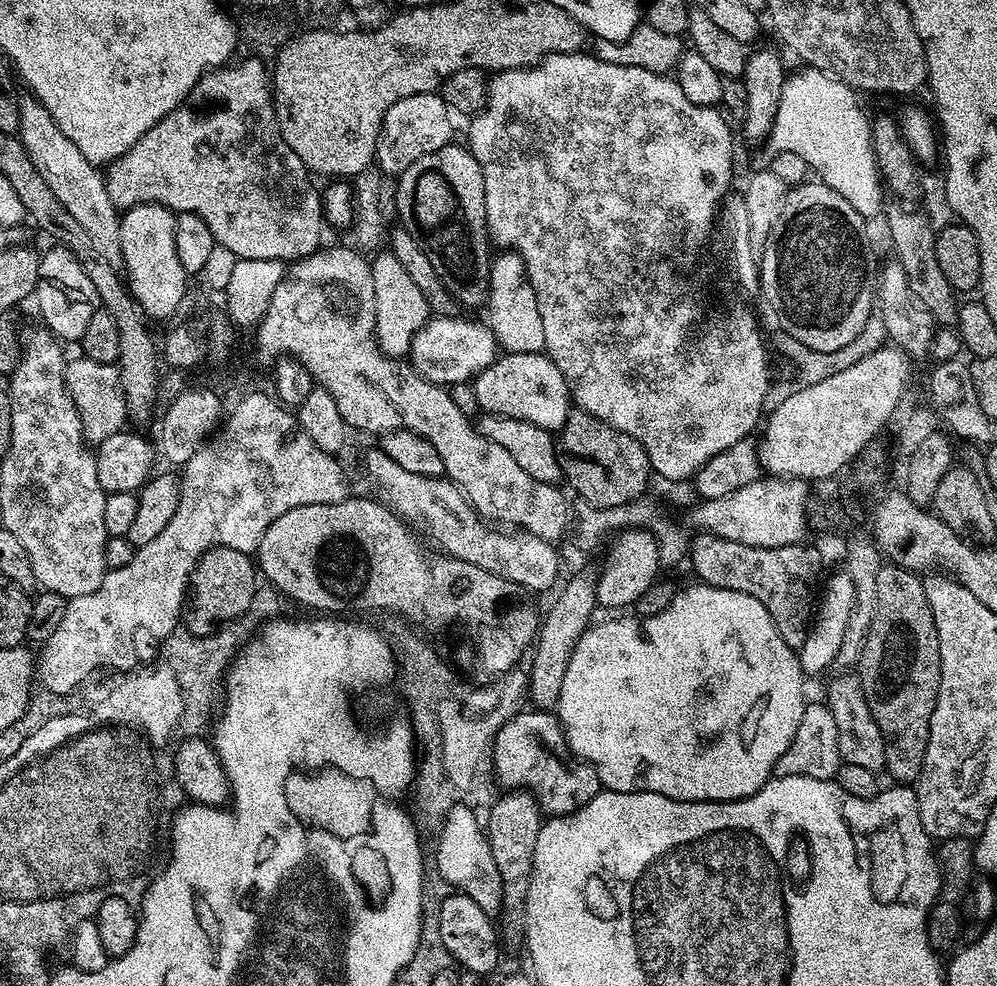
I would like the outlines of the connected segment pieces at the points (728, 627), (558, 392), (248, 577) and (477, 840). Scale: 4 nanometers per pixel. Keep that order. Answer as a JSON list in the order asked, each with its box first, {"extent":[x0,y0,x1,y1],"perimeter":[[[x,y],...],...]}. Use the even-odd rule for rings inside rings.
[{"extent":[555,583,806,802],"perimeter":[[[697,583],[696,588],[677,591],[673,600],[661,613],[641,618],[636,614],[620,614],[617,620],[593,623],[578,638],[570,666],[566,666],[566,678],[562,678],[562,694],[555,706],[560,727],[568,740],[568,747],[579,759],[596,769],[601,785],[610,792],[656,792],[671,800],[693,802],[727,802],[743,800],[767,784],[773,775],[778,758],[786,754],[798,722],[802,722],[802,710],[806,703],[804,683],[806,677],[800,670],[799,655],[786,642],[774,626],[772,616],[750,594],[742,594],[725,588],[715,588],[709,584]]]},{"extent":[475,352,570,430],"perimeter":[[[510,352],[501,355],[489,368],[484,369],[483,372],[475,377],[475,384],[476,400],[484,407],[483,411],[485,413],[508,416],[512,420],[530,422],[534,426],[549,430],[563,429],[564,423],[568,421],[570,411],[568,383],[564,381],[564,374],[560,370],[560,365],[544,352],[527,352],[526,354]]]},{"extent":[182,548,258,637],"perimeter":[[[212,548],[204,552],[194,566],[192,579],[188,582],[186,607],[182,612],[182,624],[195,636],[204,637],[238,619],[250,606],[258,585],[258,568],[247,552],[234,548]]]},{"extent":[436,806,502,918],"perimeter":[[[455,806],[451,808],[447,815],[443,817],[444,829],[440,832],[440,841],[436,844],[436,864],[440,867],[439,874],[445,881],[452,885],[453,889],[459,890],[465,894],[481,894],[480,892],[488,892],[488,900],[486,899],[486,907],[488,915],[496,918],[501,915],[500,907],[502,906],[502,878],[498,874],[498,866],[494,866],[494,854],[490,854],[490,846],[488,845],[488,837],[485,829],[482,827],[475,811],[471,812],[463,806]]]}]

